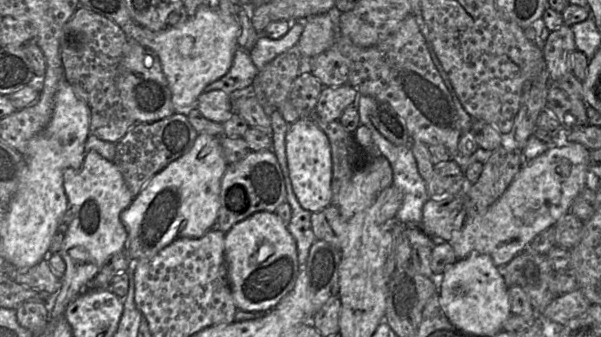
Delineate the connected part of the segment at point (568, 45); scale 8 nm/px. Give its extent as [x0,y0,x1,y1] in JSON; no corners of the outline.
[542,24,575,83]

